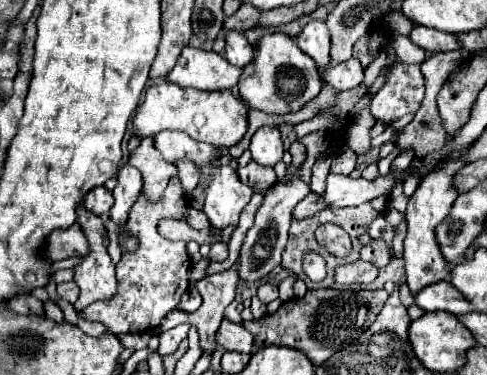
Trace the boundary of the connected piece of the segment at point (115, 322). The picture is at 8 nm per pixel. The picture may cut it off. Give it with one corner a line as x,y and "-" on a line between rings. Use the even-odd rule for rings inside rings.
177,176
171,178
163,198
157,204
147,204
143,196
135,202
129,212
129,220
125,224
127,232
139,240
135,252
123,252
117,264
117,294
109,300
93,302
83,310
83,316
91,322
101,322
111,334
129,334
129,332
145,332
159,326
165,314
177,308
181,294
189,286
189,266
191,260
187,256
183,242
173,242
157,232
159,218
183,218
183,204
187,204
187,196
177,184

